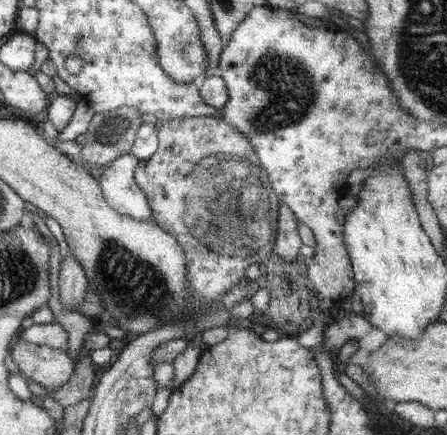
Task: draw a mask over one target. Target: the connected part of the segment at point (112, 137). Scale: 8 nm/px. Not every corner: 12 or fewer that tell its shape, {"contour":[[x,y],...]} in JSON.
{"contour":[[120,106],[95,114],[78,157],[98,167],[128,154],[143,124]]}

